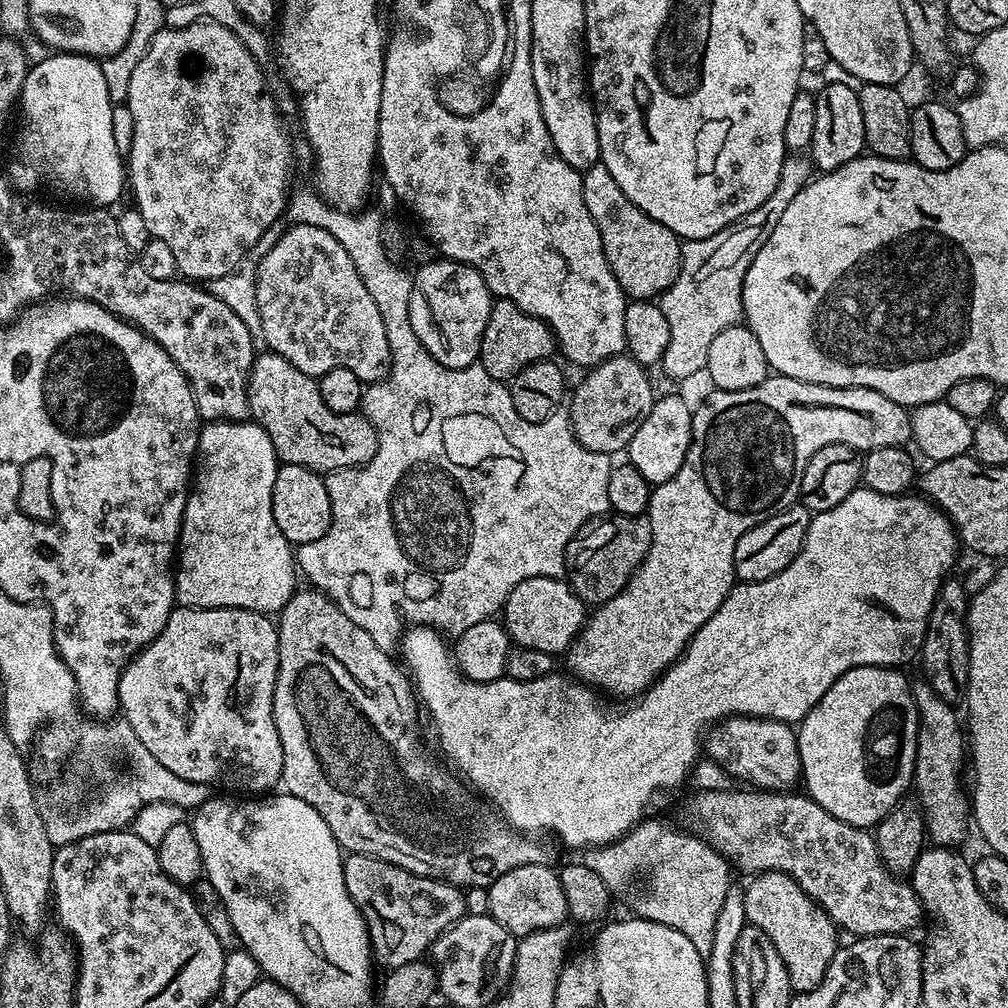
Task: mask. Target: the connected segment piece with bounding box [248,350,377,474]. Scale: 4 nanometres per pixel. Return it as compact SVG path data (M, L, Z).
M261 351L248 372L248 410L251 419L270 434L280 464L306 466L327 474L343 468L360 468L376 458L376 428L359 411L334 414L322 402L317 377L302 374L276 352Z

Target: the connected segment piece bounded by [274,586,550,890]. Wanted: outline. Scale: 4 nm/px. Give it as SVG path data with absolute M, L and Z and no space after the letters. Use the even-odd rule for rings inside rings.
M308 586L303 590L293 592L292 597L286 602L286 606L281 608L278 613L278 623L276 624L276 633L278 634L278 674L276 675L276 685L274 686L274 722L278 726L278 738L282 742L282 784L287 795L302 798L302 802L306 802L310 806L314 806L314 810L318 810L318 814L322 814L322 822L326 822L326 826L330 826L330 834L334 834L334 838L340 843L341 849L345 853L351 854L357 852L363 856L373 856L382 862L390 862L394 866L398 866L407 872L413 872L419 876L425 876L431 880L441 880L443 884L455 884L461 890L484 890L488 885L494 883L498 878L502 878L502 874L506 874L506 870L518 870L518 866L526 866L527 864L548 864L548 852L540 844L535 844L533 837L528 834L521 834L515 828L509 826L503 819L497 818L495 815L487 816L486 813L480 812L481 801L475 795L464 796L464 792L428 757L428 752L424 749L424 744L420 741L420 716L422 720L422 712L418 707L418 697L414 691L414 685L405 669L399 663L392 661L393 657L386 650L382 650L382 646L378 646L378 642L374 642L374 638L370 638L370 634L366 634L366 630L362 630L362 626L354 626L354 622L350 622L350 618L346 618L346 614L342 614L342 610L333 600L324 592L318 592L315 588Z

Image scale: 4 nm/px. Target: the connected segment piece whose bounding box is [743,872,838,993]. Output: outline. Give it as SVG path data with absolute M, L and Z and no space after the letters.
M762 872L749 880L752 881L748 888L743 889L748 924L758 926L774 942L774 950L778 950L778 958L786 966L793 993L809 992L822 982L822 974L826 974L826 966L830 966L830 958L836 953L836 924L785 872Z

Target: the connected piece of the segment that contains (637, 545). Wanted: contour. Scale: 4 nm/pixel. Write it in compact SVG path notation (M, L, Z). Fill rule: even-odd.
M605 514L595 520L588 521L564 551L564 566L567 569L566 579L568 585L578 594L578 598L588 606L605 604L610 598L614 598L619 592L624 591L626 582L638 570L638 566L646 558L646 554L652 545L652 531L647 515L643 516L617 516Z

